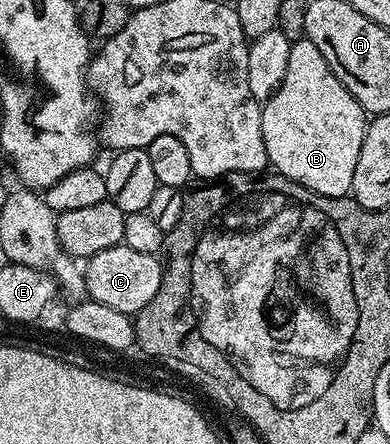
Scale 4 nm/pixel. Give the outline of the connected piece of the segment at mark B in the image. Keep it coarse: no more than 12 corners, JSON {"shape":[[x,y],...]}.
{"shape":[[292,43],[261,134],[278,175],[350,193],[369,116]]}

